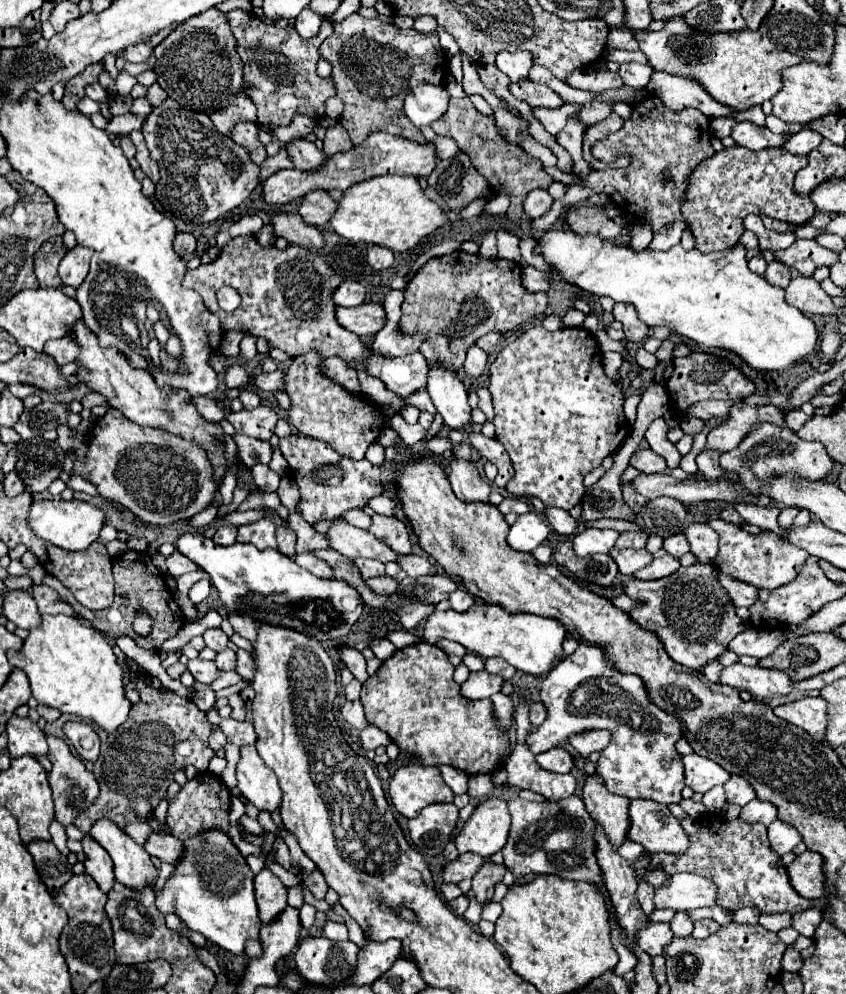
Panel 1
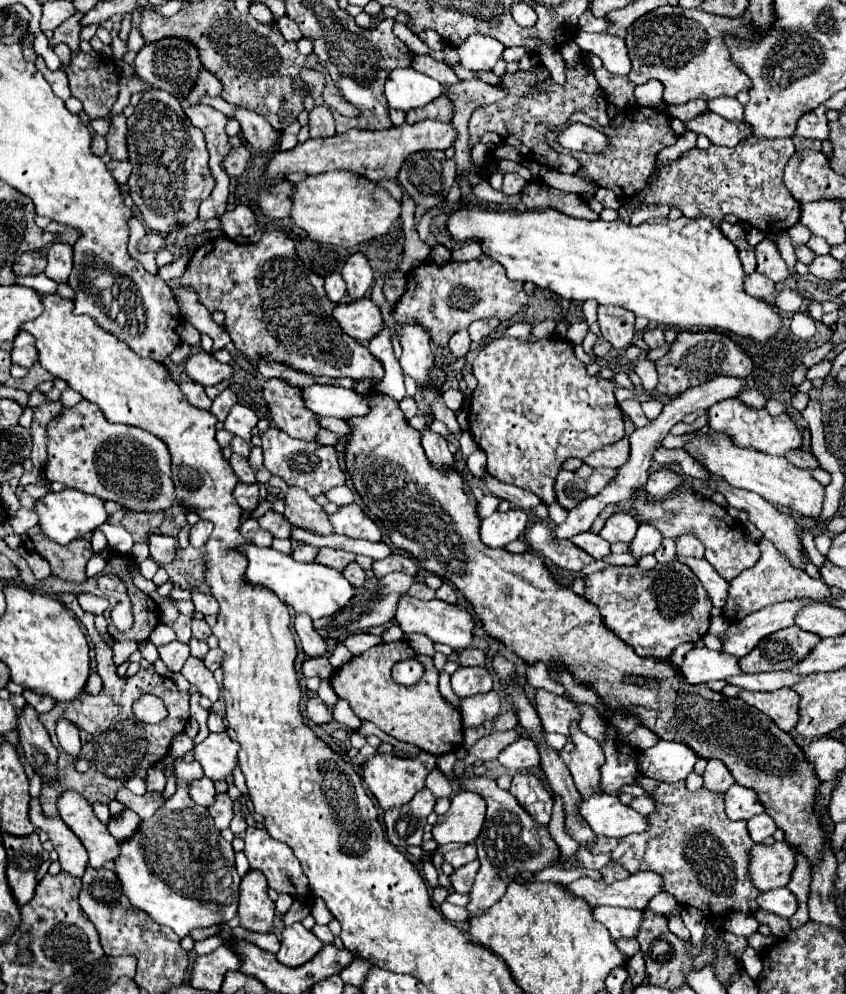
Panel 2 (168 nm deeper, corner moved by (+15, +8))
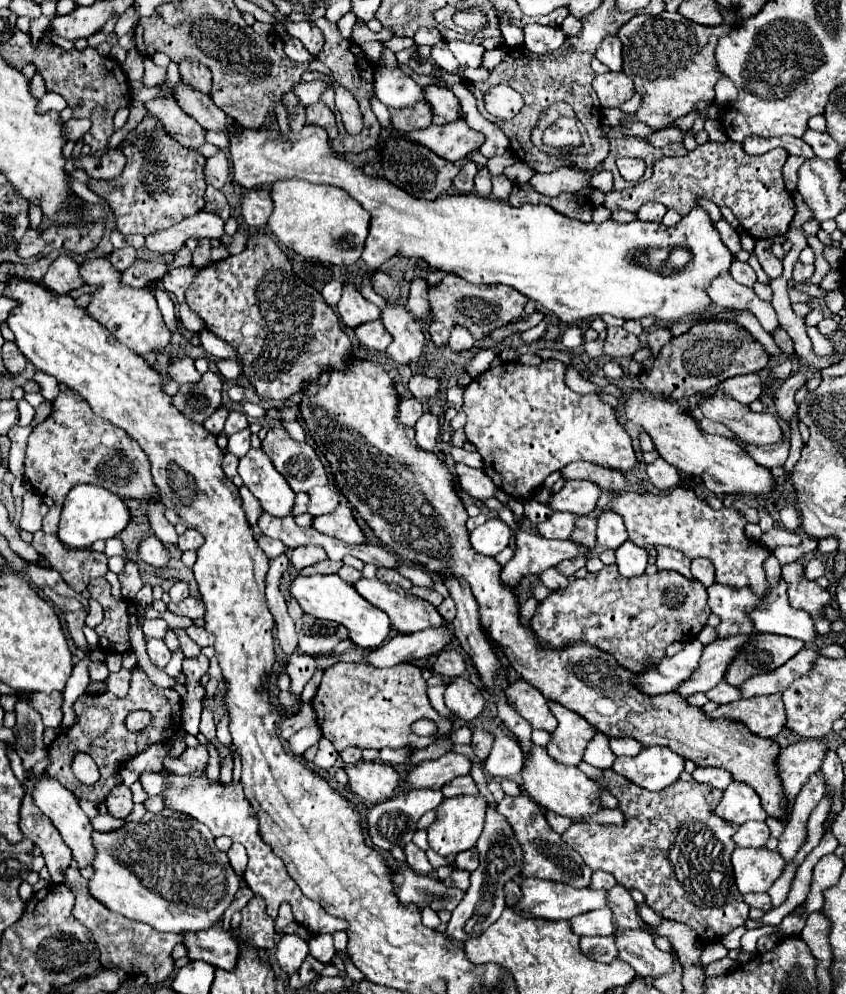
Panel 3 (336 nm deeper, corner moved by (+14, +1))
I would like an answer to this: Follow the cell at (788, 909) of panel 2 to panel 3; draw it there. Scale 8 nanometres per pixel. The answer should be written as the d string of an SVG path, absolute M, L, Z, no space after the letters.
M748 893L748 895L744 895L744 901L750 907L758 907L762 911L770 911L772 909L772 901L770 901L768 893Z

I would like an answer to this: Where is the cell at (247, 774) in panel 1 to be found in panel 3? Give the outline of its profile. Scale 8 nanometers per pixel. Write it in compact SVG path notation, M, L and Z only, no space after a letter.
M202 745L196 747L186 747L178 757L166 753L166 757L162 759L162 765L168 773L174 775L188 775L196 769L206 769L208 765L208 751Z

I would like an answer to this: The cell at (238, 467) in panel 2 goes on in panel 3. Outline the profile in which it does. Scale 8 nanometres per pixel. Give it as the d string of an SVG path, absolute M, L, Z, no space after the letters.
M226 453L224 455L224 461L222 461L222 471L224 471L224 475L236 485L236 487L242 487L242 479L240 479L240 475L238 475L238 457L236 455L232 455L232 453Z

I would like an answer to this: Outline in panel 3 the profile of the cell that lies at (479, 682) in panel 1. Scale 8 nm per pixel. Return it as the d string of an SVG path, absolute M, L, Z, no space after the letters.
M454 679L444 691L446 707L462 721L476 719L484 709L484 697L468 679Z

